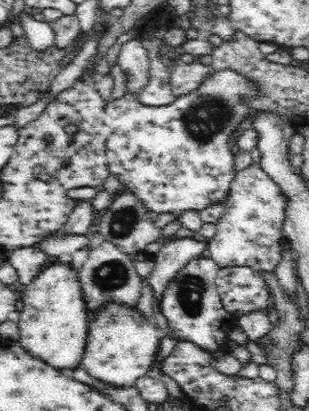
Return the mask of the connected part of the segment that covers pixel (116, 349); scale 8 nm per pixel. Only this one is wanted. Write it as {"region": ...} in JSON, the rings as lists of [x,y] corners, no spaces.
{"region":[[[109,306],[107,310],[103,310],[101,314],[97,314],[95,320],[87,323],[87,340],[84,351],[81,355],[78,367],[95,382],[105,384],[107,388],[129,388],[132,386],[133,379],[147,373],[147,367],[150,358],[156,349],[156,342],[161,340],[158,332],[148,324],[147,319],[141,317],[139,310],[122,310],[118,306]]]}

